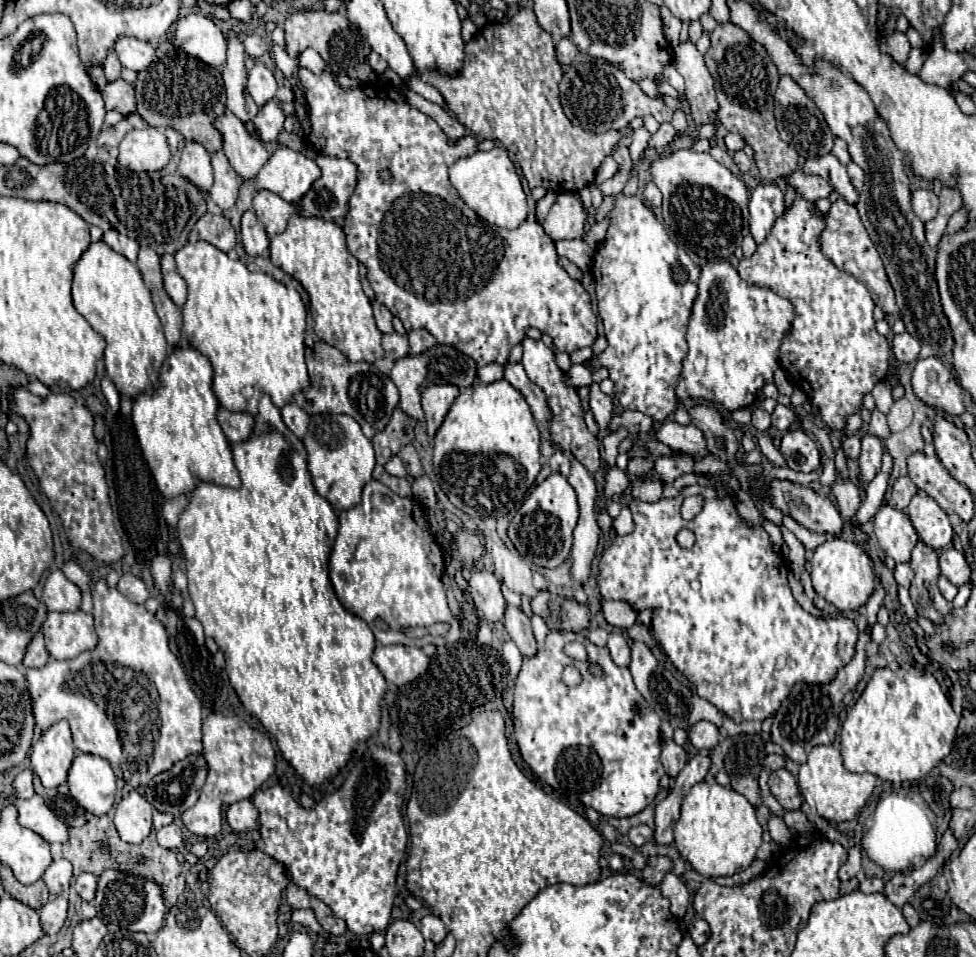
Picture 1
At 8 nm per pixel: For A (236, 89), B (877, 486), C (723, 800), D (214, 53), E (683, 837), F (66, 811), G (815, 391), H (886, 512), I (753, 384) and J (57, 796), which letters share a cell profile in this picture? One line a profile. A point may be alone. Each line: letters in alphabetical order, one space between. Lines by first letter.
A
B
C E
D
F J
G
H
I

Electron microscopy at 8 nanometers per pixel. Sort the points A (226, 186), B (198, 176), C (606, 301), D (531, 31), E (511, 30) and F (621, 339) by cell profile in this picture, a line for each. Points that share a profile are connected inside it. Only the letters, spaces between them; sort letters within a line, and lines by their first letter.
A
B
C F
D E

